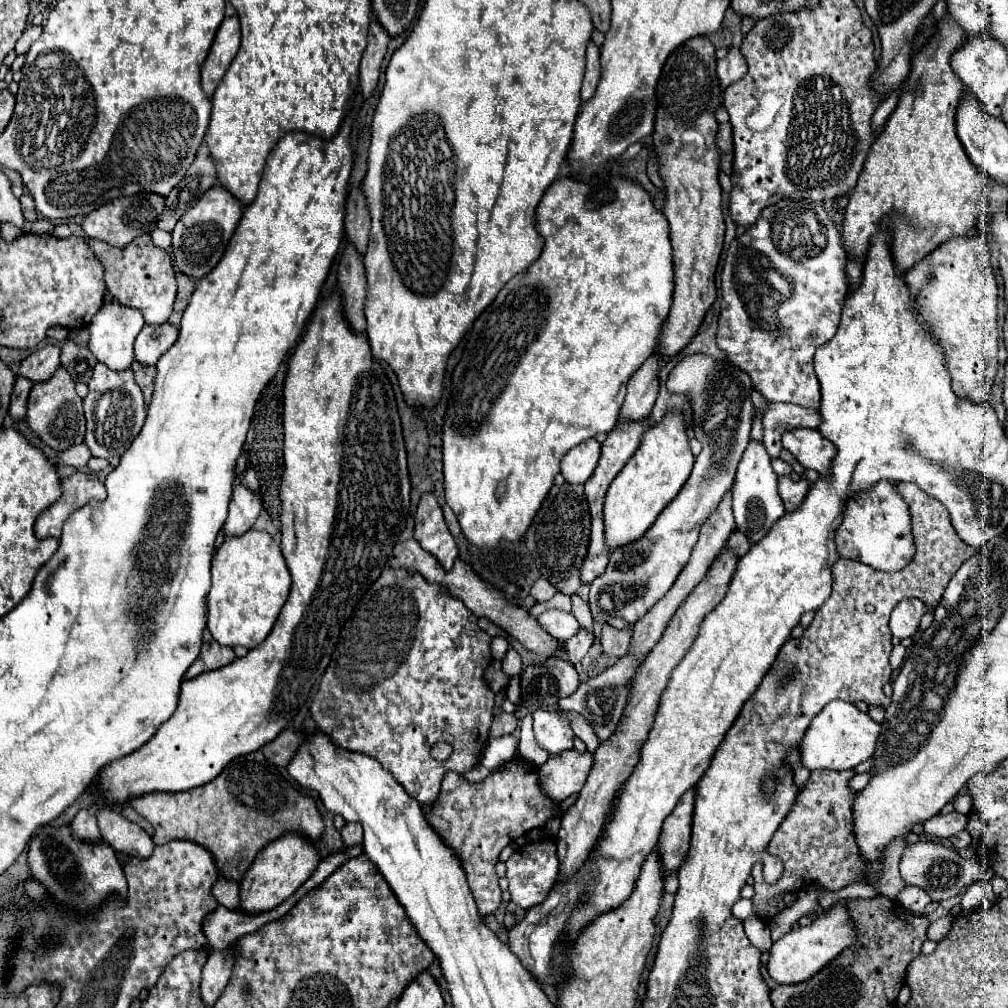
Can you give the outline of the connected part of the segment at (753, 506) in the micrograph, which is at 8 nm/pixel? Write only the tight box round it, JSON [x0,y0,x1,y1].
[733,439,785,543]

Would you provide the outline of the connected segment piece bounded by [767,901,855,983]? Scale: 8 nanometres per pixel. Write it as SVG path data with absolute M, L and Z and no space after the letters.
M839 901L827 913L823 913L811 927L791 929L785 937L773 943L769 951L769 963L767 963L769 975L777 983L801 983L807 977L813 977L831 959L835 959L853 941L853 933L855 929L849 923L845 901Z

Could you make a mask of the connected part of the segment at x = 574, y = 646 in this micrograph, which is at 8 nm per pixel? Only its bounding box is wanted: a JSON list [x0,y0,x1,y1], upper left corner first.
[567,627,595,663]

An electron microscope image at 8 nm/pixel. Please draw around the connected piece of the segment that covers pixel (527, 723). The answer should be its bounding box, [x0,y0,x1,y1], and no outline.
[519,715,547,767]

